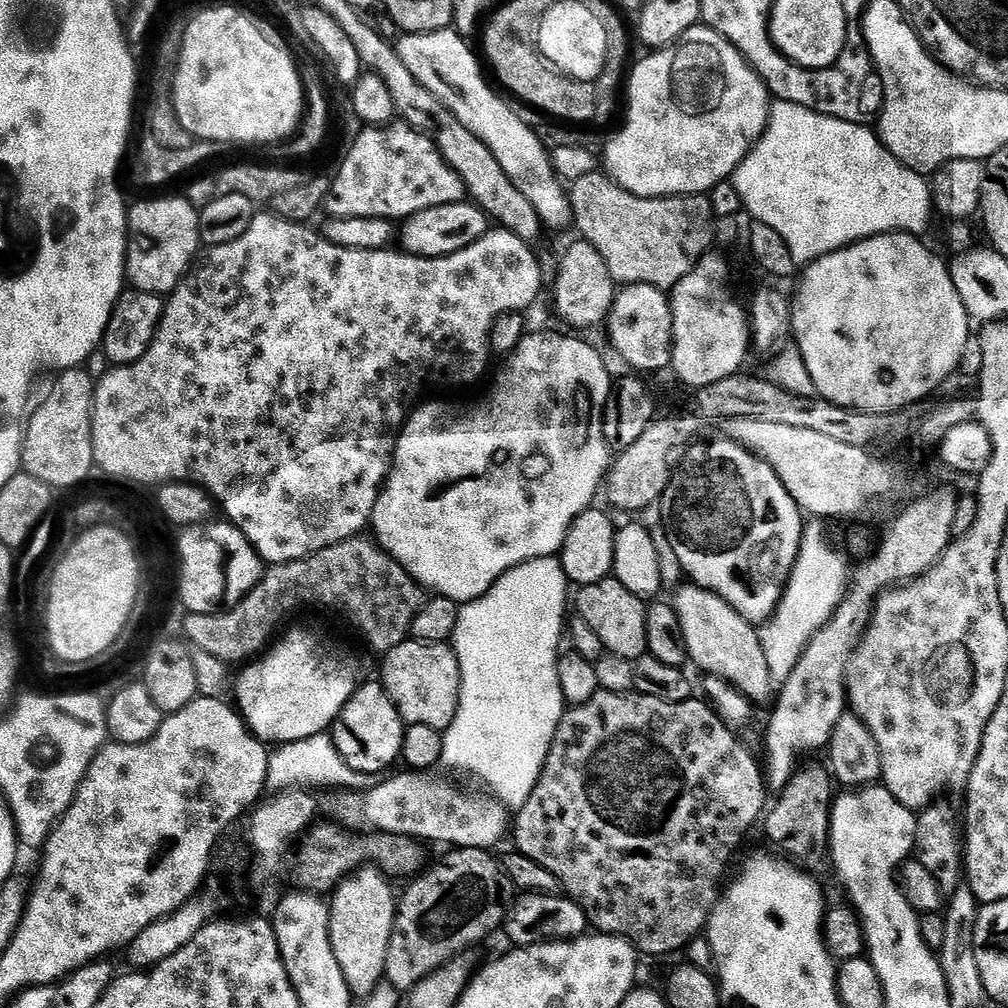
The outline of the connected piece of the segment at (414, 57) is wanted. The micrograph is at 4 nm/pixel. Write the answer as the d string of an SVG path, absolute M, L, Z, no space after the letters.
M455 30L414 32L401 35L399 38L401 39L400 44L397 43L395 49L402 58L406 70L410 70L410 74L414 74L417 82L426 90L430 90L430 94L434 94L434 98L441 100L454 114L454 118L458 118L458 122L462 122L462 126L466 126L466 130L473 132L491 150L494 158L498 158L498 166L502 166L502 170L506 170L506 178L510 178L510 182L514 182L514 186L518 186L518 190L522 190L522 194L526 194L530 206L534 206L534 210L538 210L541 225L545 229L564 228L567 224L569 227L573 223L572 202L565 185L561 183L556 171L552 169L549 149L547 147L544 149L543 142L492 93L491 86L484 81L485 69L482 67L481 61L478 56L478 61L476 61L475 54L468 49L469 41Z

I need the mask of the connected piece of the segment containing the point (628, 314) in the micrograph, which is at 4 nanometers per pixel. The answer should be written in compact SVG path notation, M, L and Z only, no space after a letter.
M629 284L616 293L606 329L612 348L637 373L660 372L672 362L672 306L665 289L649 284Z

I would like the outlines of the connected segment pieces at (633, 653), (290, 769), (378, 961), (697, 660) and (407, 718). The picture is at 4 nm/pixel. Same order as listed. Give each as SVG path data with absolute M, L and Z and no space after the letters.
M609 578L602 582L583 585L575 593L574 608L581 618L602 638L602 646L605 653L626 658L635 662L639 656L645 655L648 651L646 638L647 607L641 597L635 596L630 590L622 586L622 582L615 578Z
M320 733L310 739L299 740L297 743L279 745L268 757L266 786L272 792L297 788L317 790L316 788L330 787L332 790L368 792L383 784L387 778L385 771L354 767L337 752L331 735Z
M361 866L347 878L336 885L330 896L330 942L334 946L334 958L338 958L338 966L342 966L342 974L348 983L353 997L363 998L371 995L385 979L384 967L386 954L392 937L392 927L396 921L398 907L397 893L392 893L389 877L375 866Z
M691 582L683 583L673 591L672 595L674 595L674 598L671 597L670 603L679 620L682 642L692 664L694 662L709 677L720 678L729 682L737 691L751 700L764 698L771 689L773 691L774 683L771 680L770 671L768 671L768 663L764 650L762 650L760 634L755 625L742 618L720 595L708 591L700 585Z
M409 638L394 646L383 660L384 689L405 725L417 724L445 732L454 722L454 714L460 705L460 667L455 647L451 643L422 644Z

